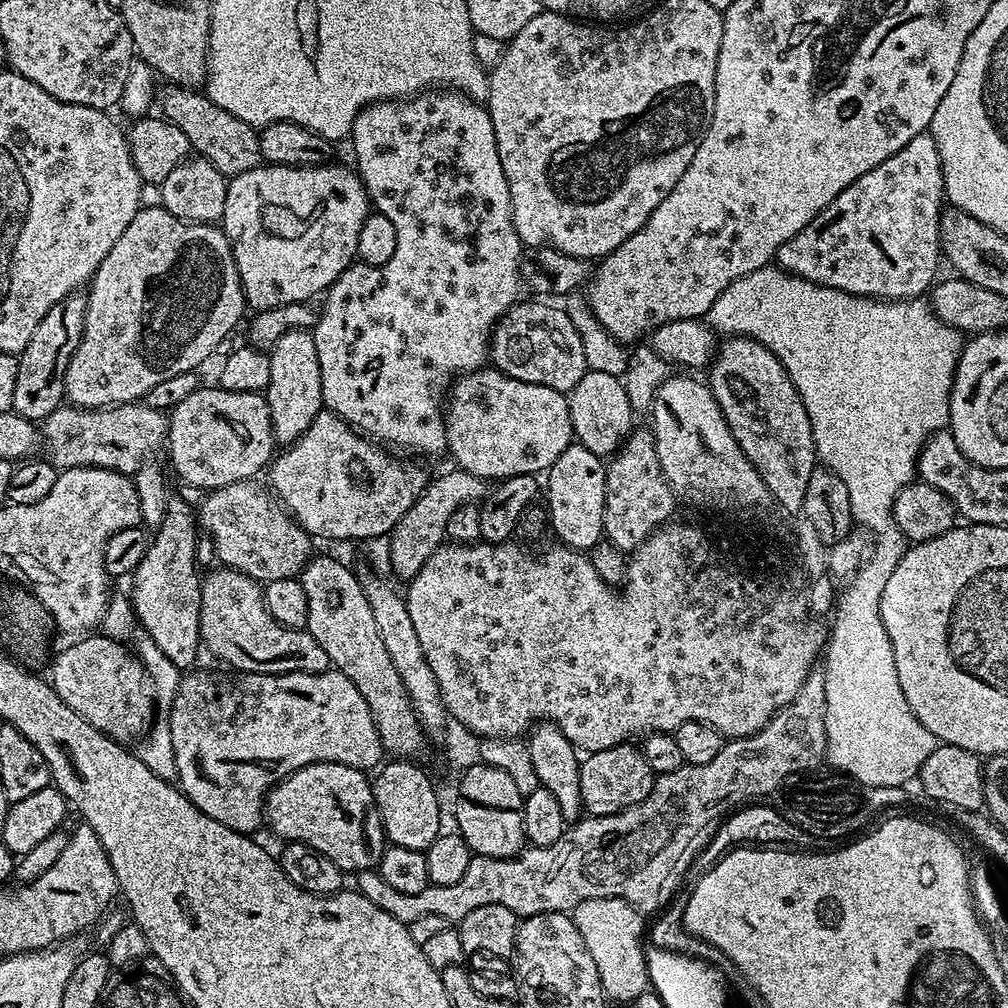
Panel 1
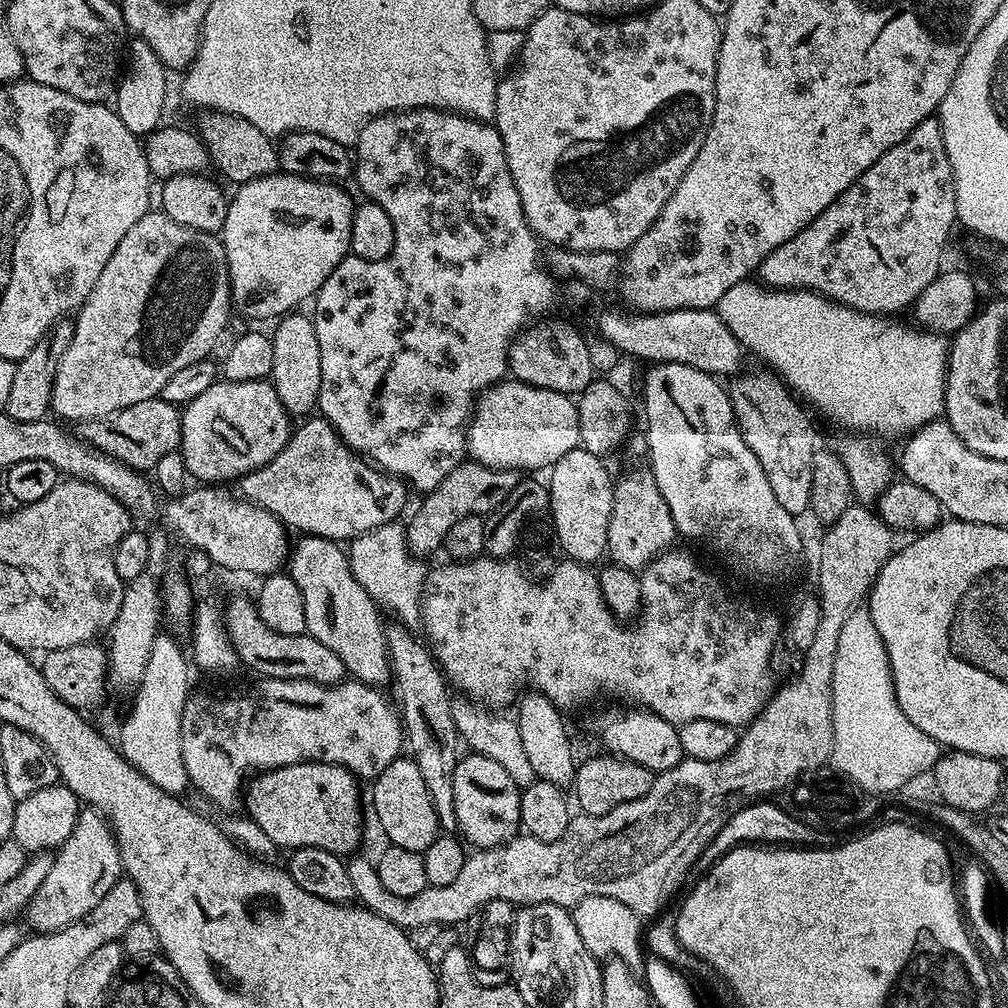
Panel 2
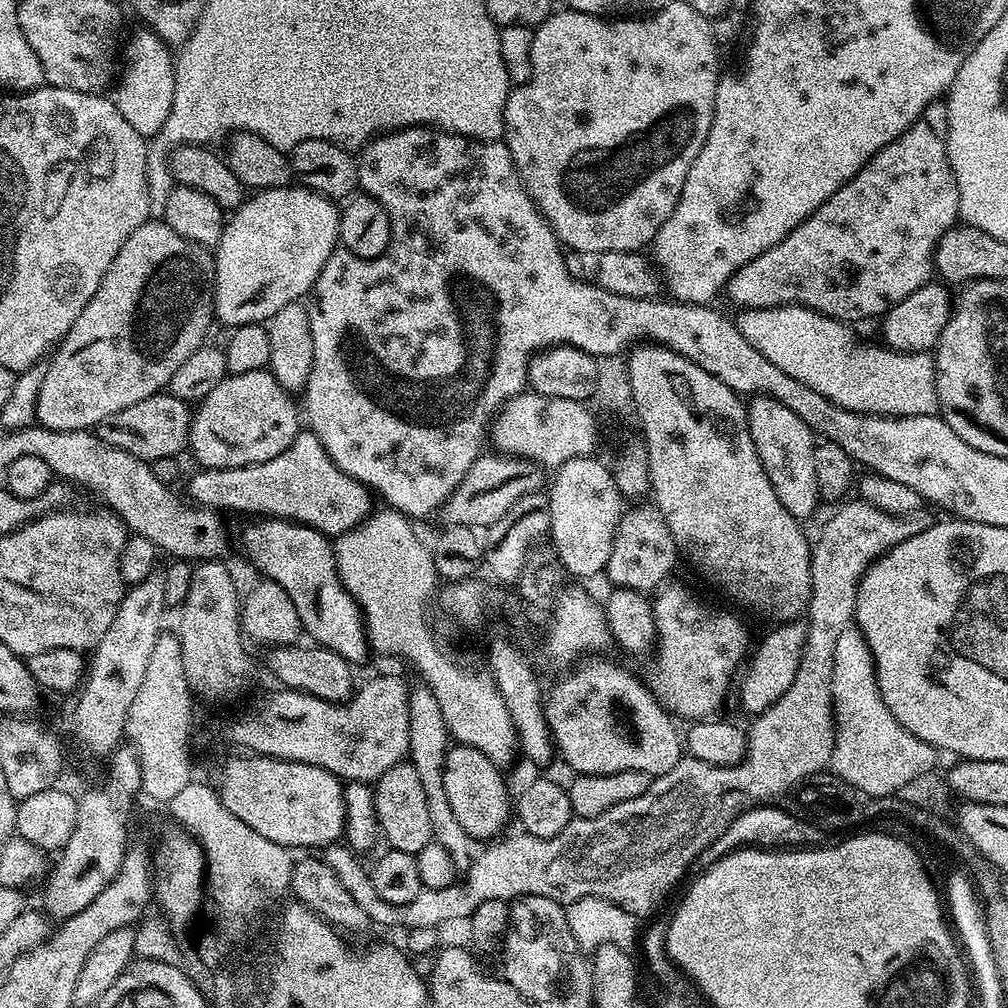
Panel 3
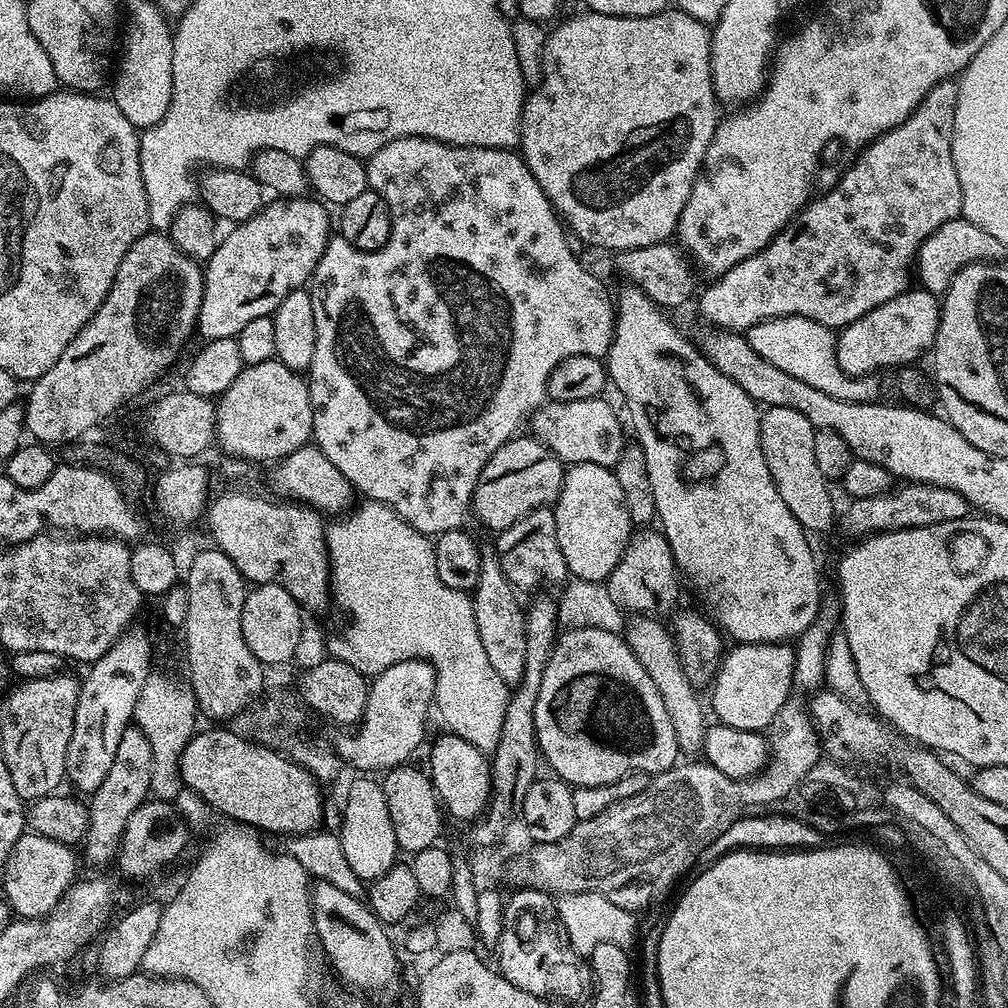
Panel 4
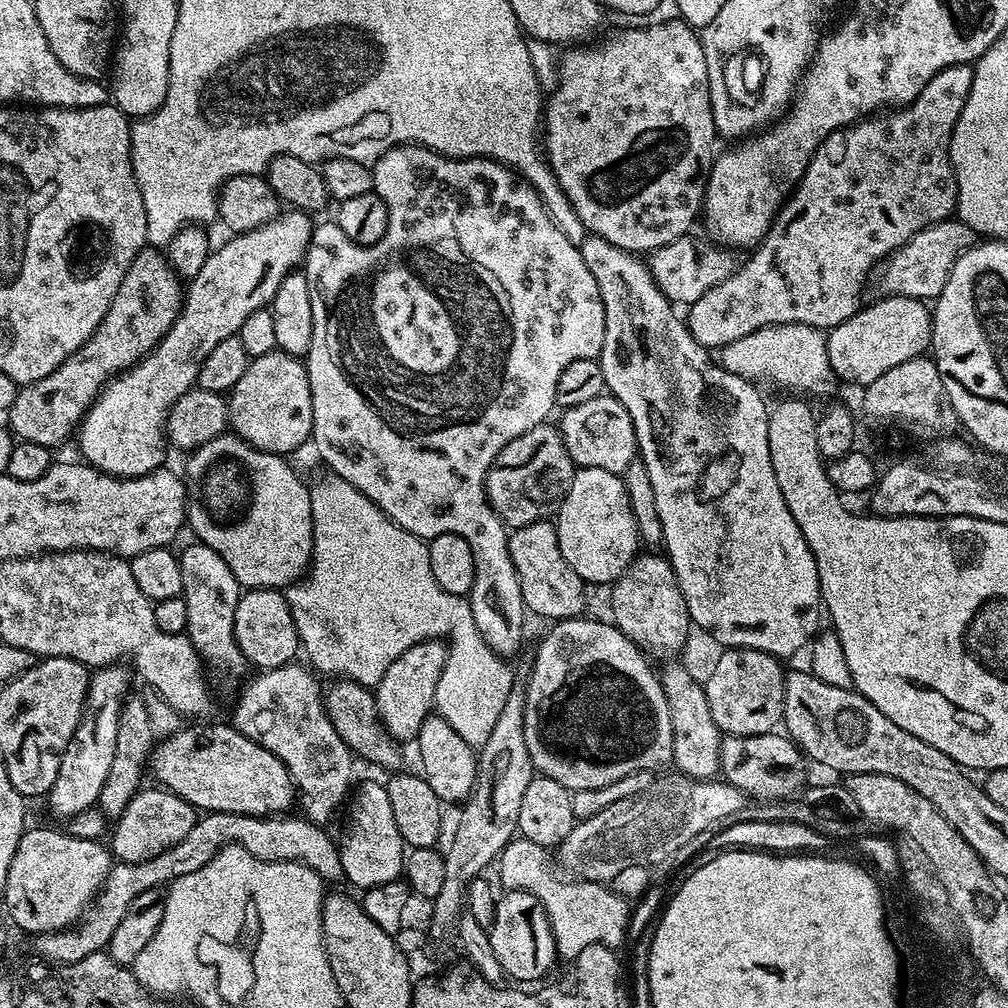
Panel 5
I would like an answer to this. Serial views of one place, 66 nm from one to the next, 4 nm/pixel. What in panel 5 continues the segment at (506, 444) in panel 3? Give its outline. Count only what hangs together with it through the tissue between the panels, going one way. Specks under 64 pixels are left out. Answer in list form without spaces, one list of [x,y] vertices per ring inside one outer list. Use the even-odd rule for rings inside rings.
[[[611,394],[590,398],[582,406],[563,409],[564,417],[558,420],[560,437],[577,468],[601,468],[622,474],[632,460],[637,459],[636,431],[626,406]]]

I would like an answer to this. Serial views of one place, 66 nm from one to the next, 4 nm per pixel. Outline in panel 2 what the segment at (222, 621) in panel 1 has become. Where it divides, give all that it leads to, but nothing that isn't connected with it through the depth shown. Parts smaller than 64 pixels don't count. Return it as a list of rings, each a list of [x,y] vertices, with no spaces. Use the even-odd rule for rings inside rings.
[[[236,596],[229,604],[223,605],[224,628],[228,631],[230,642],[238,654],[243,667],[253,668],[261,677],[274,680],[309,680],[319,684],[339,684],[346,673],[342,666],[342,658],[330,650],[330,646],[322,646],[313,636],[291,636],[278,634],[262,622],[255,603],[244,596]]]

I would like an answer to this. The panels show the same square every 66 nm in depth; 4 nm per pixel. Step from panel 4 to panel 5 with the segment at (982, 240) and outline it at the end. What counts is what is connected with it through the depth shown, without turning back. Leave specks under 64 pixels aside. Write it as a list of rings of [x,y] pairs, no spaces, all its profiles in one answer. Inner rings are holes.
[[[959,218],[939,220],[937,224],[926,226],[916,232],[897,252],[885,256],[874,269],[877,293],[880,296],[905,296],[925,302],[935,301],[946,286],[946,278],[950,278],[950,270],[954,270],[954,262],[973,244],[977,243],[977,233],[966,226]]]

